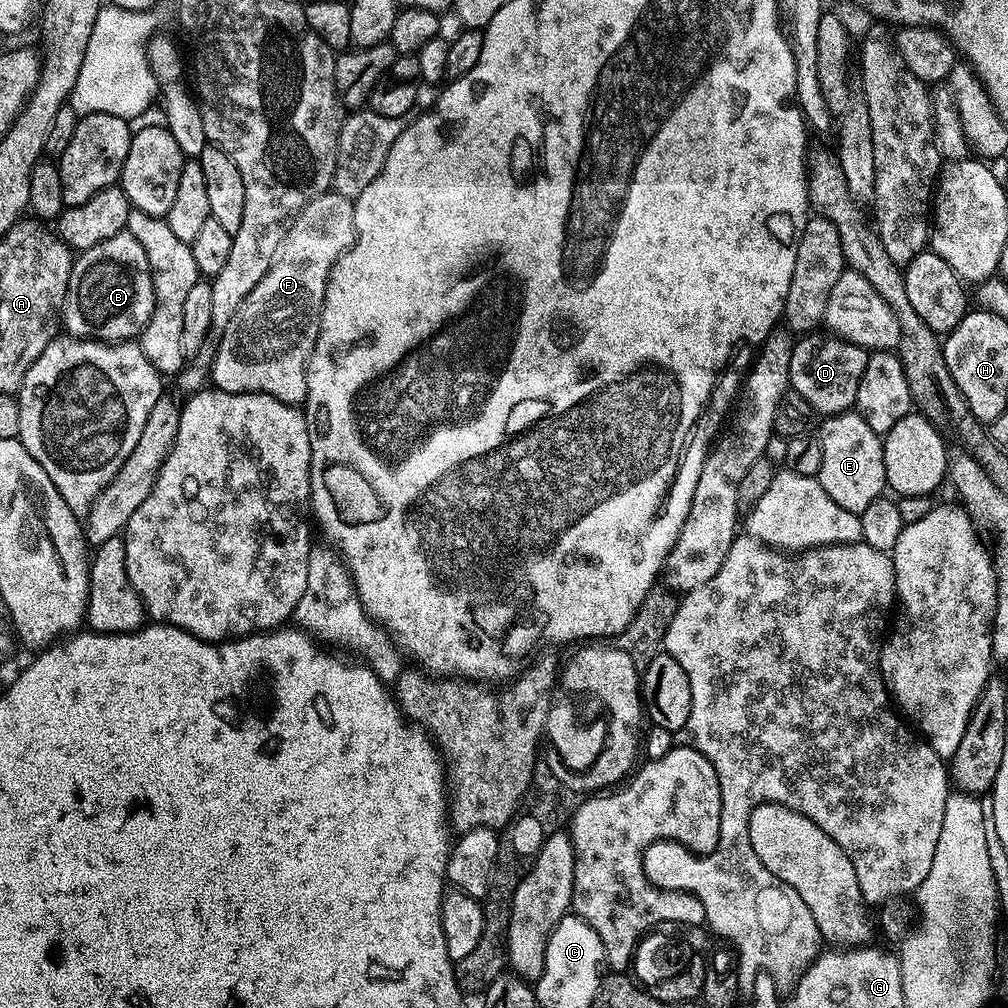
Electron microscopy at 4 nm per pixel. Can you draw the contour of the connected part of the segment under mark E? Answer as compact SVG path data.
M849 410L827 417L819 425L818 435L822 442L822 466L818 479L822 490L826 490L826 494L842 506L842 510L862 513L870 502L885 495L888 479L884 465L884 442L881 433L866 426L859 412Z

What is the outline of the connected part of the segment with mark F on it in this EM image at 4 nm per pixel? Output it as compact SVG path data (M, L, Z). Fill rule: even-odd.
M335 190L315 196L300 211L300 216L290 226L276 260L266 270L266 278L246 294L246 302L238 306L238 314L219 333L220 345L216 357L210 360L210 380L224 392L257 392L270 394L287 404L303 405L308 385L308 359L320 333L320 319L324 309L324 295L328 275L339 264L345 252L356 243L355 203Z

